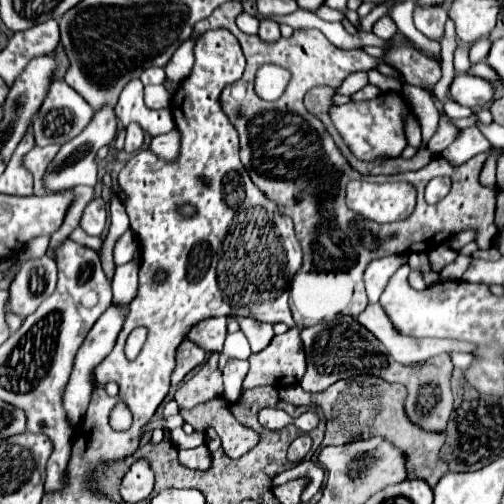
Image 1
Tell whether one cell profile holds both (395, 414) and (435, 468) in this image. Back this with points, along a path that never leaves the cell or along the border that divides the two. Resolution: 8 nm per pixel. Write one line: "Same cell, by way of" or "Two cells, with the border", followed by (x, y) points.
Same cell, by way of (416, 438)

